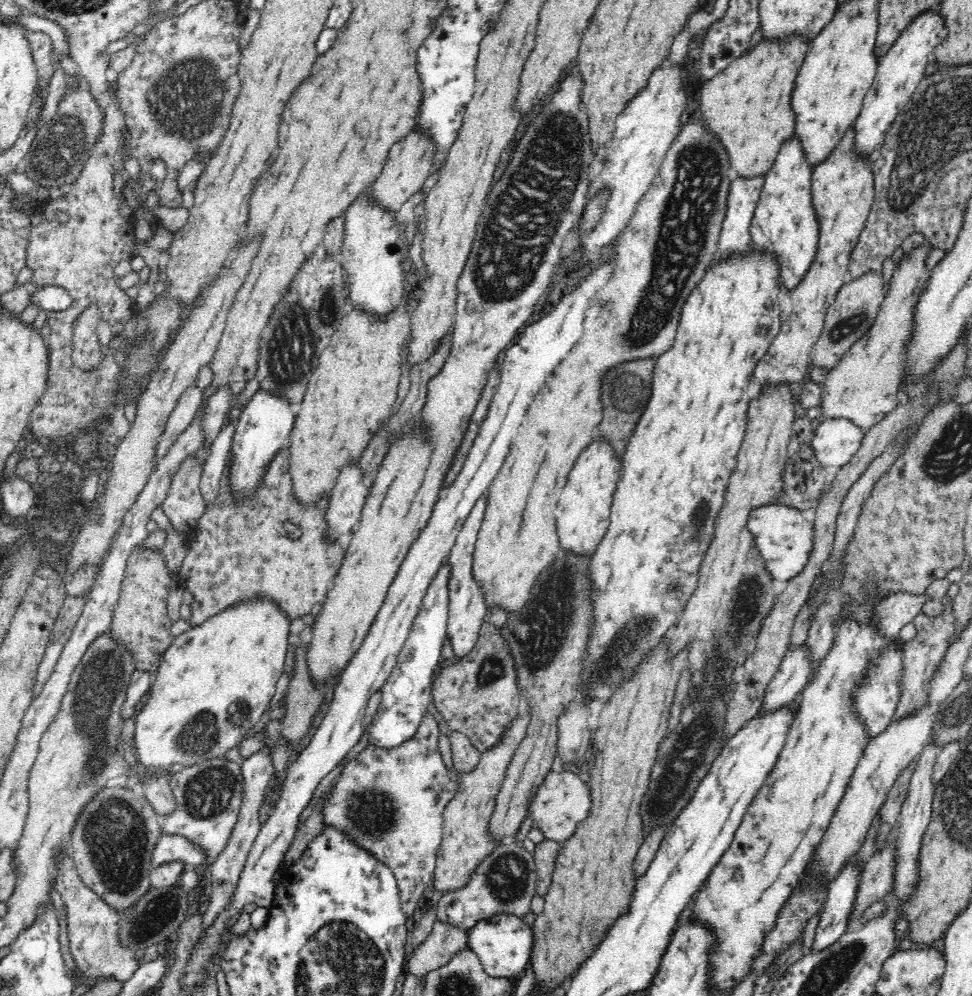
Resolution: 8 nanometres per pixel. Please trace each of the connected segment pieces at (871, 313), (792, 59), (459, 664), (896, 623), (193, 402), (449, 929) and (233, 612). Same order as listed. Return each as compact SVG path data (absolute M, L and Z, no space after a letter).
M868 270L858 278L848 278L836 293L833 303L828 305L822 334L811 352L813 366L831 370L836 363L840 362L848 348L874 322L884 292L884 277L880 270Z
M800 39L768 43L761 41L722 74L707 79L700 90L700 120L726 148L730 168L744 179L764 177L774 166L781 146L794 137L790 94L798 68L809 51Z
M488 622L481 626L476 647L461 661L449 662L433 681L433 700L437 710L449 723L451 730L467 734L482 753L503 740L513 722L523 712L523 704L516 687L514 661L498 629Z
M898 590L886 596L877 608L879 628L886 638L898 641L900 628L920 615L920 606L926 598L925 595L910 594L909 590Z
M198 386L186 390L186 394L180 398L178 406L172 411L165 425L165 430L157 441L155 448L155 456L157 458L164 456L174 442L193 423L202 400L203 392Z
M436 921L428 938L417 949L410 950L408 973L425 979L429 972L448 964L458 952L468 948L469 931Z
M250 601L227 608L204 624L173 638L170 647L160 654L154 671L150 672L152 683L148 698L134 718L134 754L138 756L140 782L144 786L158 777L170 780L176 773L190 768L192 763L224 757L260 722L285 672L289 622L270 601Z

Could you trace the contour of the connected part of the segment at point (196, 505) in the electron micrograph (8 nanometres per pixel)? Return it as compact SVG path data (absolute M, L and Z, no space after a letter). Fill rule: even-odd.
M188 457L173 476L168 495L162 508L174 528L174 534L191 535L197 520L207 509L201 496L201 474L203 466Z

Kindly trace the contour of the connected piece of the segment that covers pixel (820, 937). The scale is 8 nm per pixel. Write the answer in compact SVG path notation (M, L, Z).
M856 852L828 883L828 900L815 931L812 949L830 946L840 934L848 930L849 919L854 917L858 887L864 874L865 862Z

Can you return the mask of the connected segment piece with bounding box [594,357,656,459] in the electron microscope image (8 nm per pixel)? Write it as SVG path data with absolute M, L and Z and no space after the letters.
M656 358L633 359L615 364L599 377L599 400L602 406L602 421L596 428L595 440L608 443L619 459L626 450L626 442L632 436L640 414L651 396L652 372Z

